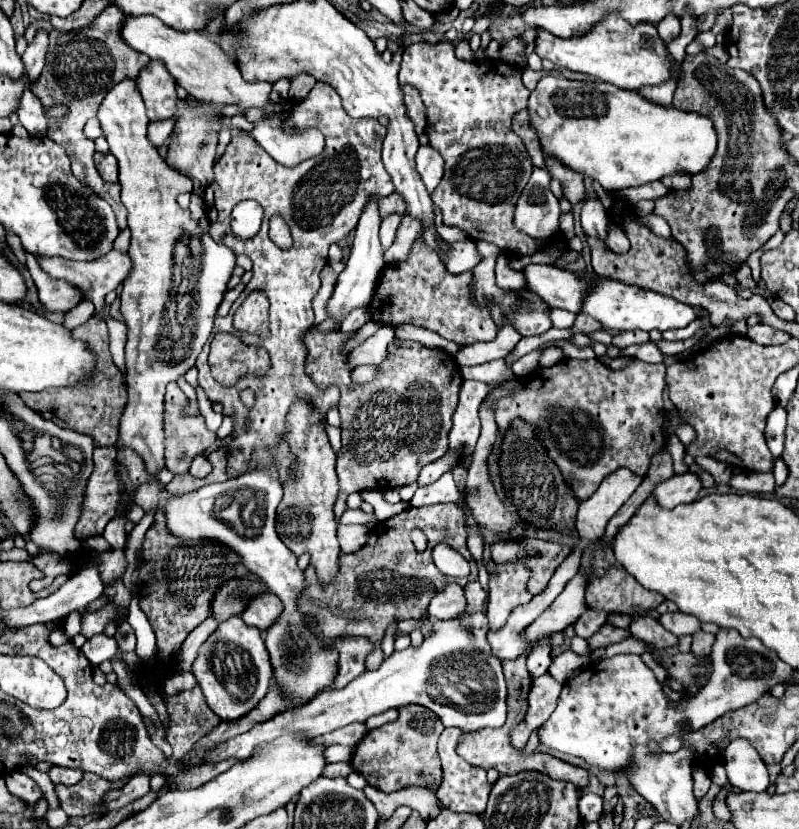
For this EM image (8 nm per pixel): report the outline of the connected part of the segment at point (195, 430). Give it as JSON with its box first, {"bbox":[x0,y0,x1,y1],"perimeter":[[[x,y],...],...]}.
{"bbox":[166,383,218,475],"perimeter":[[[170,383],[166,389],[166,467],[174,475],[178,473],[188,473],[190,463],[196,455],[204,453],[210,449],[210,445],[218,443],[216,433],[208,431],[204,425],[204,417],[186,417],[184,415],[184,405],[188,403],[186,395],[176,383]]]}

